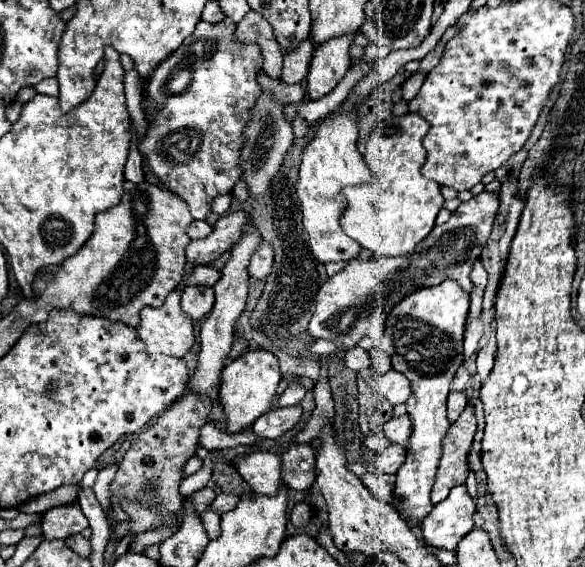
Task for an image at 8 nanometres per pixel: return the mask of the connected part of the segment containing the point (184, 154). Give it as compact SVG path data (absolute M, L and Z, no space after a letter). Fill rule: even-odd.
M224 19L220 23L200 21L194 33L188 35L174 53L170 53L162 63L156 65L150 81L146 83L144 109L154 109L156 105L160 105L162 109L158 109L156 115L154 111L146 115L146 133L138 143L138 149L146 149L144 167L152 171L164 187L186 199L194 219L206 219L206 215L212 213L214 199L218 195L232 193L232 187L240 179L238 151L242 147L242 127L246 125L246 111L260 91L260 85L256 83L256 71L262 65L260 47L234 41L234 29L236 23L232 23L230 19ZM182 69L190 69L190 81L182 91L174 91L170 83Z

